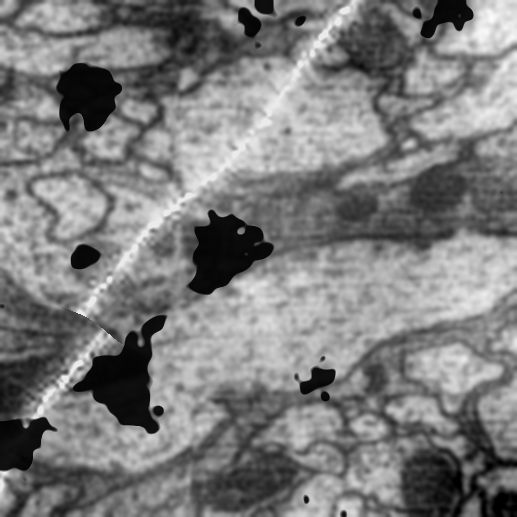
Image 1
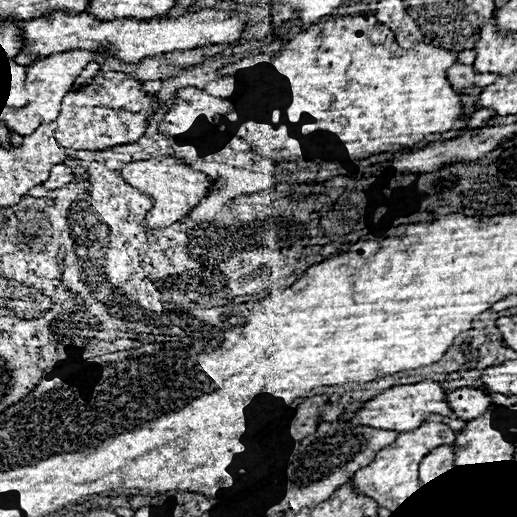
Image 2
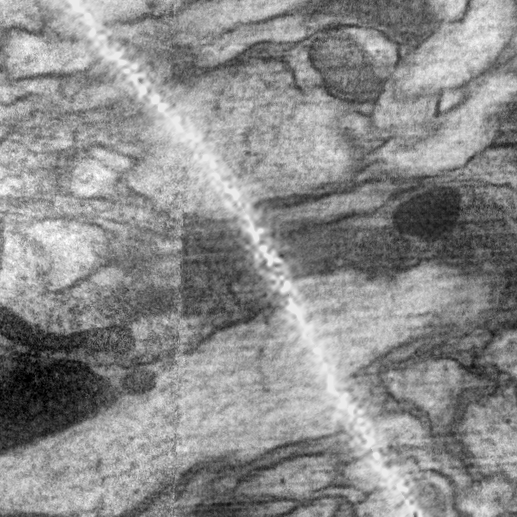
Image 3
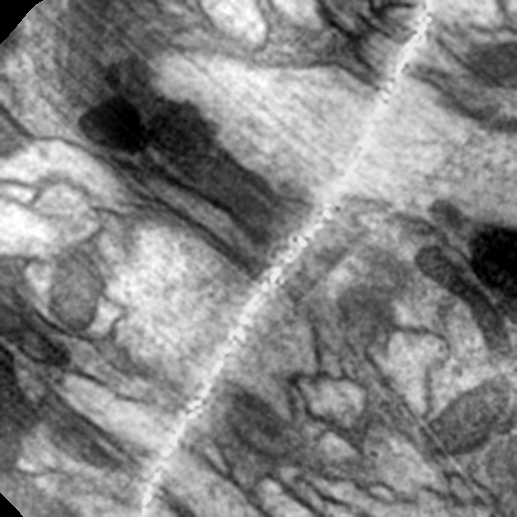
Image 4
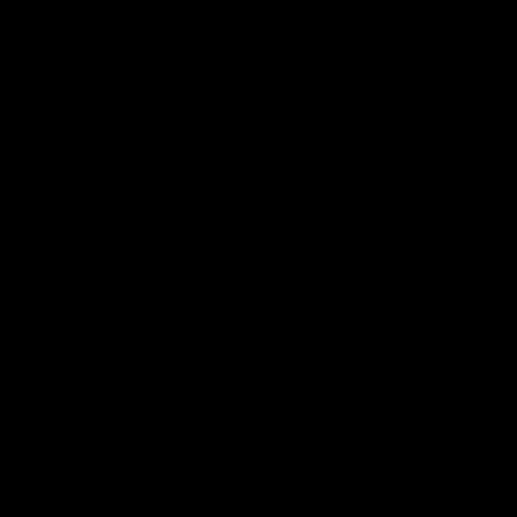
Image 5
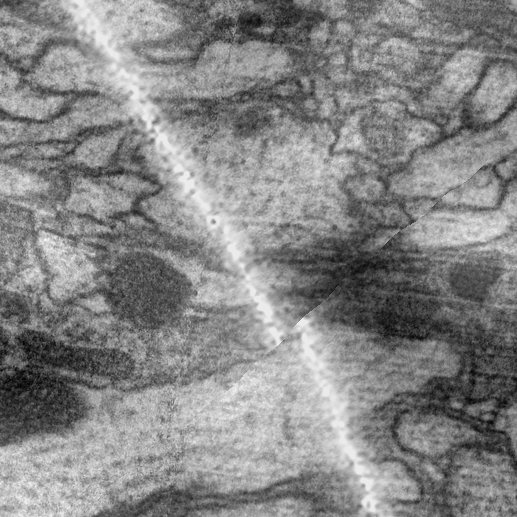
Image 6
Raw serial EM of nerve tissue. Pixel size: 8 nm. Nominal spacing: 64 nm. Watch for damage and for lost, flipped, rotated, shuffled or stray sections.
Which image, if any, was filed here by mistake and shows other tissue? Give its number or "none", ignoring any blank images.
none

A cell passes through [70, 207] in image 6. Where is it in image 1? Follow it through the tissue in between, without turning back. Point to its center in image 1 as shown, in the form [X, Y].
[108, 138]

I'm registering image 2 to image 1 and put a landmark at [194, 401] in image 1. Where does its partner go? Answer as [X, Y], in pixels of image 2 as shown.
[273, 374]

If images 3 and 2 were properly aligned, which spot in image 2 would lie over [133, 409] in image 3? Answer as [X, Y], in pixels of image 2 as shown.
[230, 347]

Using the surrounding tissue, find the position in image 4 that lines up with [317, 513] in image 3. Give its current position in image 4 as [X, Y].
[403, 18]

